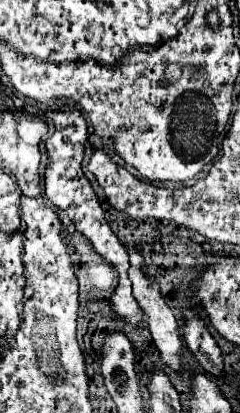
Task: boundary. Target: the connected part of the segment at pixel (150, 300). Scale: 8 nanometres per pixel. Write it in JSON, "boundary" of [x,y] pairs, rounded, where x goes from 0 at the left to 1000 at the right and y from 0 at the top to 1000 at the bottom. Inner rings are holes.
{"boundary":[[[538,598],[538,622],[546,622],[546,646],[538,646],[538,676],[554,685],[554,719],[571,724],[579,743],[596,748],[604,758],[604,777],[621,782],[621,801],[638,811],[638,826],[654,835],[654,845],[671,850],[671,869],[721,889],[729,898],[754,893],[754,845],[763,845],[763,816],[754,816],[754,797],[738,787],[738,772],[721,763],[721,753],[696,743],[671,705],[663,705],[663,685],[613,661],[613,642],[604,642],[604,627],[596,617],[563,603],[563,598]]]}

